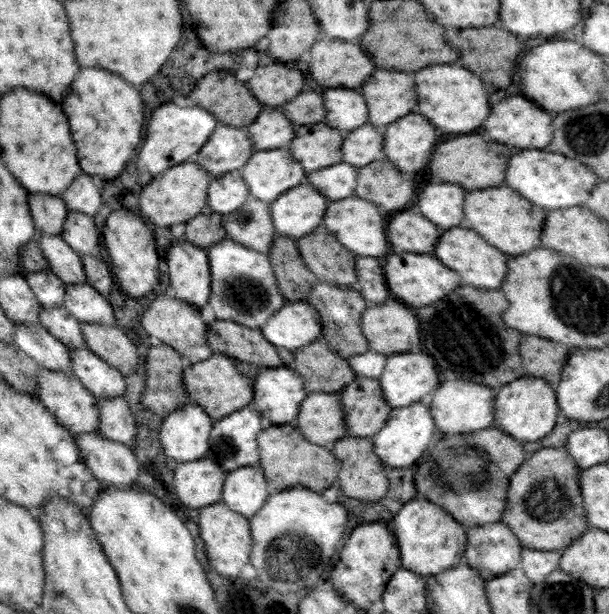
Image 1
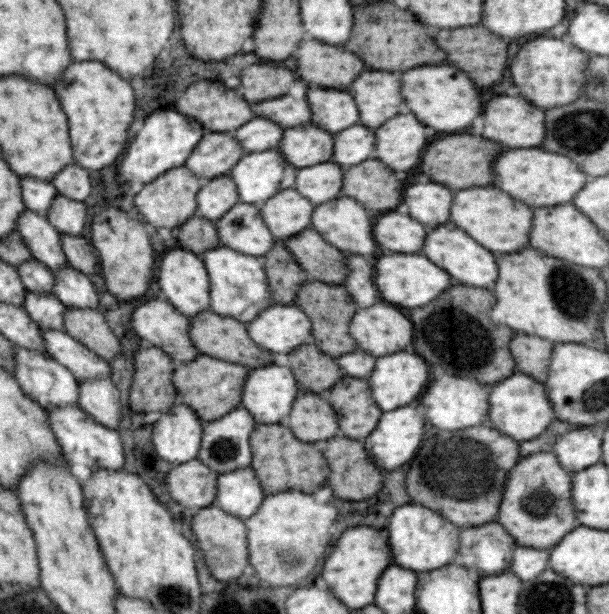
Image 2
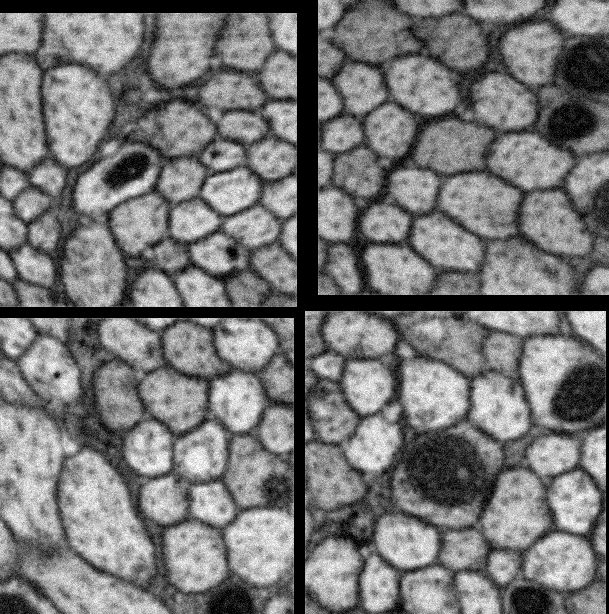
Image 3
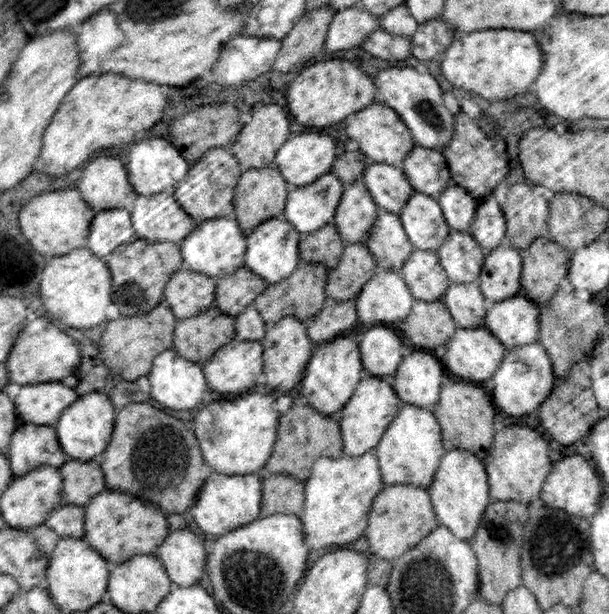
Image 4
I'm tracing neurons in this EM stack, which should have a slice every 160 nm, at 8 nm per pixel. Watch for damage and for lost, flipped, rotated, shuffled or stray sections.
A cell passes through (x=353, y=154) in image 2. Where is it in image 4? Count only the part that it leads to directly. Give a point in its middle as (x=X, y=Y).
(x=465, y=303)

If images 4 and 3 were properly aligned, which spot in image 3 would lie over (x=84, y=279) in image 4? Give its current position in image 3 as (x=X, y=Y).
(x=244, y=534)

